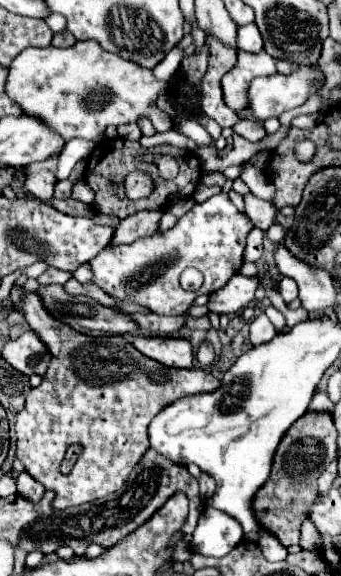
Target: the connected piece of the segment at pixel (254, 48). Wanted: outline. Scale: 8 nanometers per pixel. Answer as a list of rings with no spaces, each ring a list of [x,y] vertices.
[[[242,25],[242,27],[238,27],[236,43],[238,43],[238,49],[250,51],[250,53],[258,53],[258,51],[264,49],[264,41],[262,41],[262,35],[260,35],[256,25]]]

